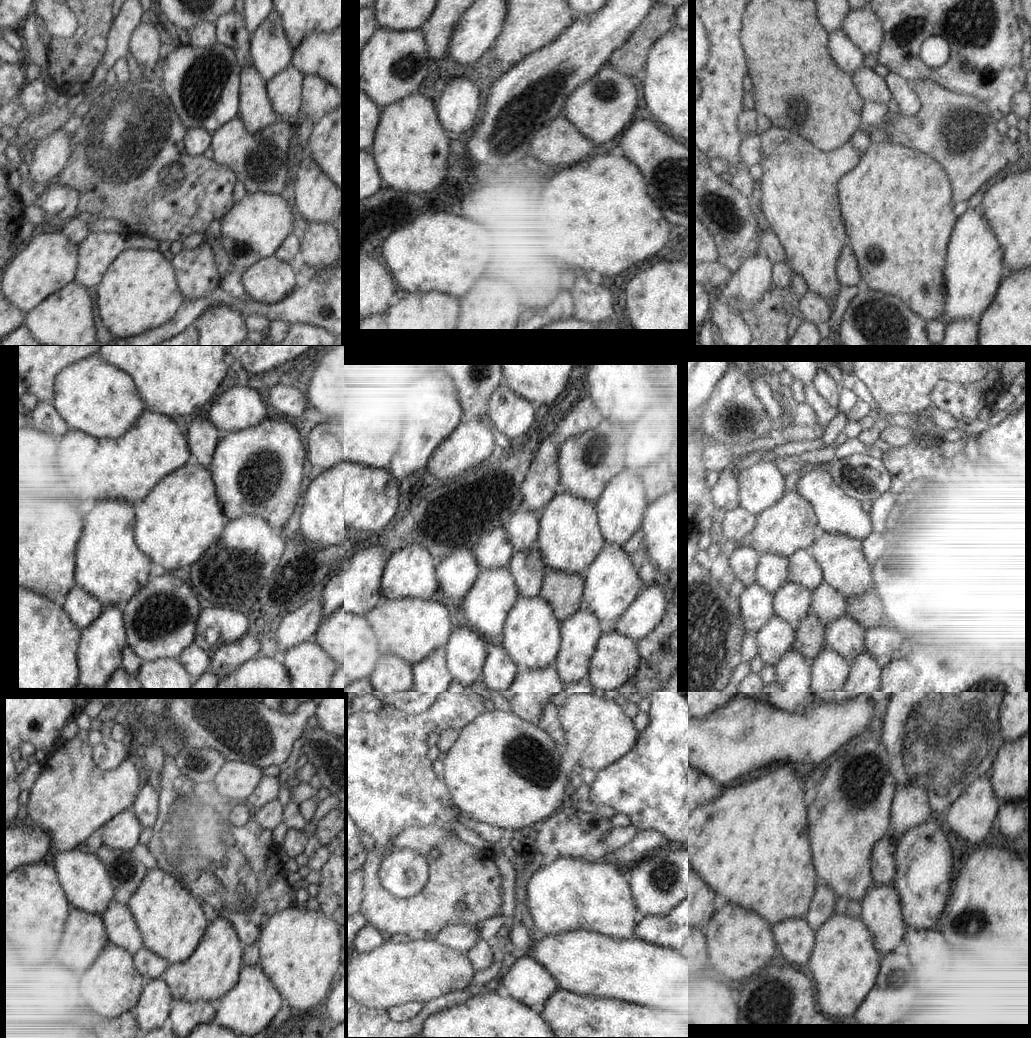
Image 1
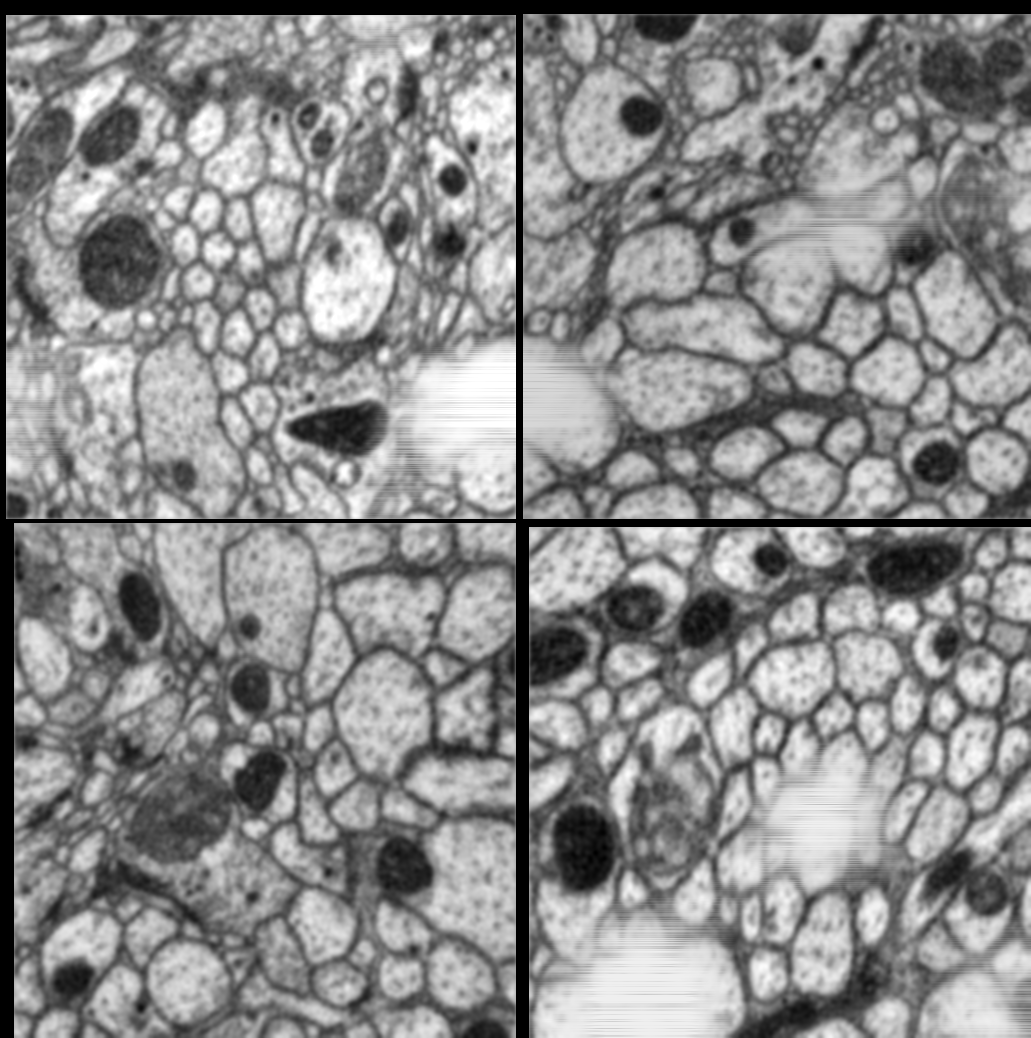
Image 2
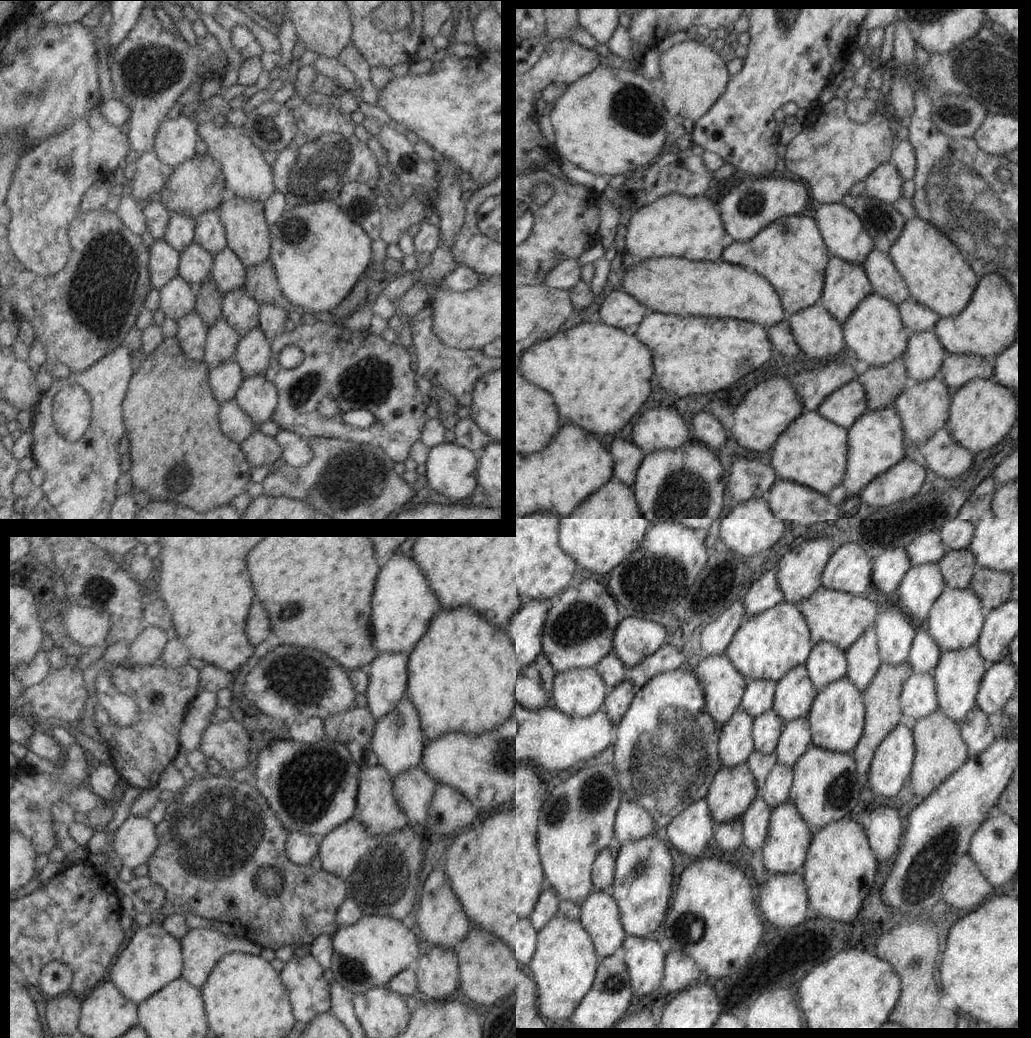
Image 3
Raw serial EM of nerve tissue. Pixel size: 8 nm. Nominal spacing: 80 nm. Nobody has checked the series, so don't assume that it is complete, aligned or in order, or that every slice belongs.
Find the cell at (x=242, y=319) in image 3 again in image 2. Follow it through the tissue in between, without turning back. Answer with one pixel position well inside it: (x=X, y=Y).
(x=260, y=305)

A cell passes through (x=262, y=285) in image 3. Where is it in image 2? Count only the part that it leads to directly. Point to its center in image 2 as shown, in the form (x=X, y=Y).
(x=285, y=284)

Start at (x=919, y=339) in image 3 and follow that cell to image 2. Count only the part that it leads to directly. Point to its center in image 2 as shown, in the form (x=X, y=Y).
(x=927, y=411)

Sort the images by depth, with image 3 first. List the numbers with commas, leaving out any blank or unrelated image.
3, 1, 2

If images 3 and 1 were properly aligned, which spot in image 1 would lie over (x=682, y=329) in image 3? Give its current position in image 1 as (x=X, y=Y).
(x=593, y=1009)

